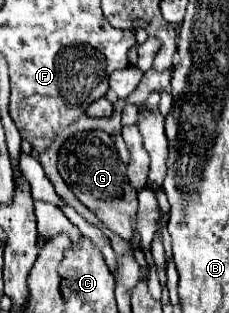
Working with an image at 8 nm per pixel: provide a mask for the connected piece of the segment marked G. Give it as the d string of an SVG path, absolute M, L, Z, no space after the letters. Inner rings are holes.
M85 131L71 135L59 149L57 169L67 183L67 187L75 193L75 197L91 211L95 217L121 239L129 241L133 235L133 227L137 225L137 193L127 181L127 165L119 159L115 149L115 141L105 131ZM71 157L79 157L79 163L71 163Z

